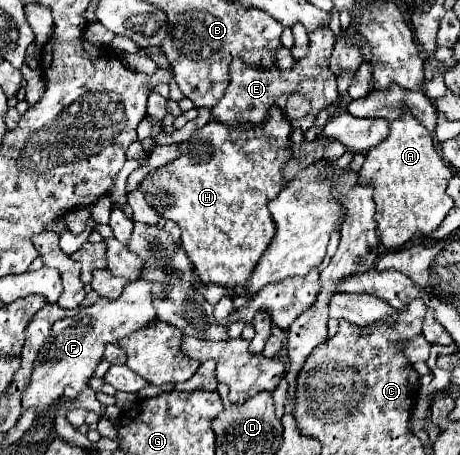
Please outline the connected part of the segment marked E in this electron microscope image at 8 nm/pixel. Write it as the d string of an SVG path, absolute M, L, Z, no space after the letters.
M317 28L315 32L309 32L309 54L303 60L297 60L293 68L281 70L277 66L271 68L259 68L259 66L245 66L243 58L233 58L229 66L229 86L225 90L225 96L217 102L217 106L211 112L211 120L219 120L223 124L237 124L237 122L263 122L267 116L267 110L271 106L285 108L289 94L303 94L309 104L309 118L291 118L291 126L299 130L309 130L313 126L313 116L317 116L323 108L331 106L337 100L337 82L329 70L329 58L335 44L335 34L329 28Z

